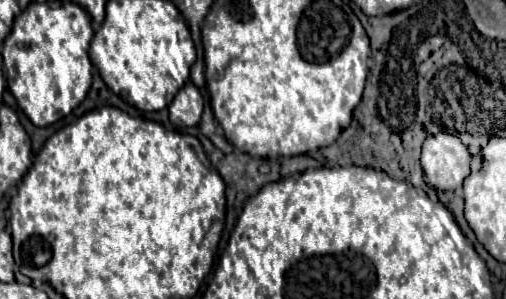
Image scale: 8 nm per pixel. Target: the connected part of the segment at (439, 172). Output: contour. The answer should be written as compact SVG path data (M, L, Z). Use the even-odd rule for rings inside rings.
M438 132L434 136L428 136L422 144L422 168L426 182L436 190L456 190L470 174L470 152L460 142L458 136L452 136L448 132Z

